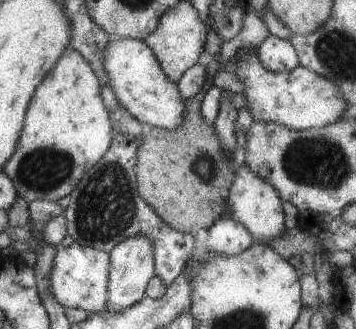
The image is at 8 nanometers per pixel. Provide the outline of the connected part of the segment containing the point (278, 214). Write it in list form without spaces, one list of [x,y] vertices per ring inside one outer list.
[[[246,166],[236,168],[236,177],[228,191],[228,211],[227,216],[238,221],[250,231],[252,237],[261,243],[267,243],[271,239],[282,237],[286,227],[284,225],[285,216],[282,210],[283,201],[278,195],[278,191],[266,183],[262,177],[252,173]]]

